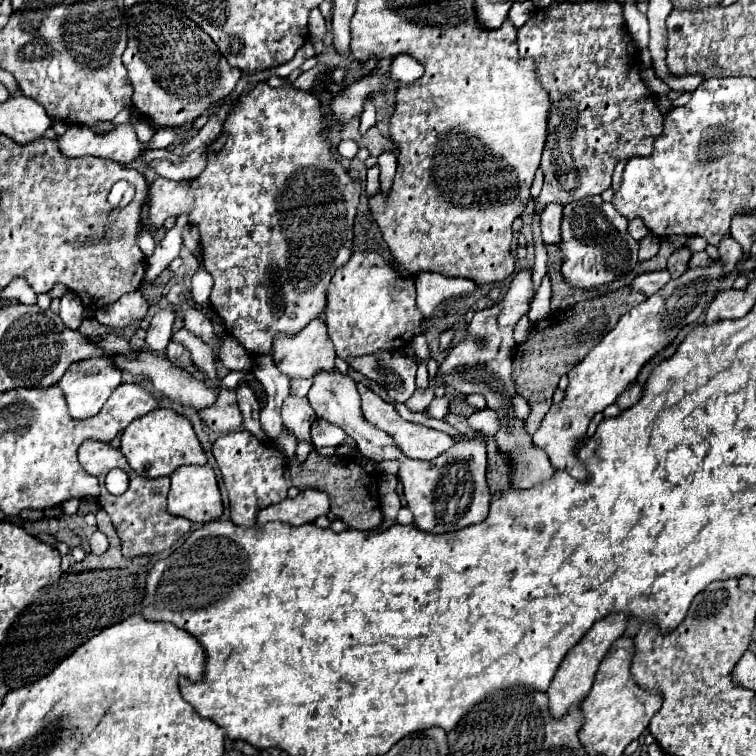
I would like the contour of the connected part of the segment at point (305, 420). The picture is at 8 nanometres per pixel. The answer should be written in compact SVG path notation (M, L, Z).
M288 396L282 404L282 422L286 428L290 428L298 440L310 440L310 426L316 420L316 414L312 412L312 406L308 404L308 398Z

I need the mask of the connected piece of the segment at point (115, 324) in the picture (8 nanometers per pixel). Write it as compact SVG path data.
M134 290L134 292L124 294L114 304L108 304L108 306L96 310L94 312L94 318L100 324L112 326L112 328L124 328L130 322L144 318L146 316L146 310L148 310L148 302L140 294L140 290Z

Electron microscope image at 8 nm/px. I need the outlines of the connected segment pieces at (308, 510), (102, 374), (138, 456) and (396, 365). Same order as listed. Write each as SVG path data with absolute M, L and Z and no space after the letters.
M302 490L296 498L286 498L280 504L260 508L260 514L256 514L256 526L264 526L274 520L288 522L292 526L302 526L306 522L312 522L318 516L324 516L328 508L330 508L330 502L324 492Z
M90 358L90 360L80 360L80 362L72 364L72 368L68 368L68 372L64 372L64 376L58 380L56 386L66 396L68 414L76 420L84 420L84 418L96 416L100 412L100 408L110 398L110 394L118 388L120 382L122 382L122 372L110 360Z
M156 408L128 424L120 438L120 450L134 472L146 478L170 476L184 464L206 464L206 454L192 430L192 424L178 412L168 408Z
M380 352L376 356L360 356L348 364L366 378L382 384L392 400L406 402L414 392L416 360L400 352Z

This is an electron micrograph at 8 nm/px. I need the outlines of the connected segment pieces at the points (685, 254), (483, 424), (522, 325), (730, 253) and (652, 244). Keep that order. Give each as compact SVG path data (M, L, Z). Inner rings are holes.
M682 246L682 248L678 248L678 250L672 252L672 256L668 258L668 272L670 272L672 278L678 278L686 270L686 264L690 260L690 254L692 252L686 246Z
M488 408L472 414L467 418L467 421L473 431L492 434L492 436L500 428L500 420L498 420L496 412Z
M524 314L514 328L514 340L524 342L528 338L528 334L530 334L530 320L528 320L528 314Z
M728 234L728 236L722 236L722 240L718 244L718 252L720 252L720 258L726 264L724 274L730 274L736 268L738 260L742 258L742 246Z
M646 236L640 240L640 252L638 252L638 260L644 262L644 260L650 260L652 256L658 254L658 242L652 238L652 236Z

